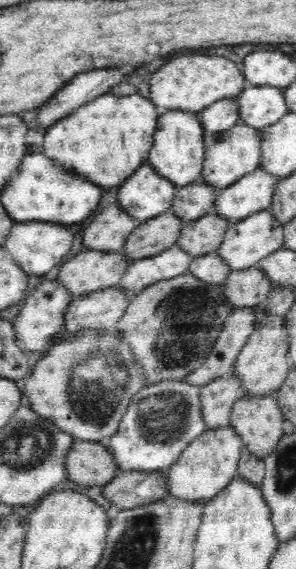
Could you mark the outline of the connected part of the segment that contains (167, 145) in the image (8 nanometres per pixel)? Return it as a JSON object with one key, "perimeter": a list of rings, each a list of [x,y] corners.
{"perimeter":[[[181,109],[165,111],[159,115],[153,138],[154,143],[147,162],[156,174],[167,178],[176,188],[204,183],[202,173],[206,146],[203,140],[203,125],[199,121],[198,113]]]}

